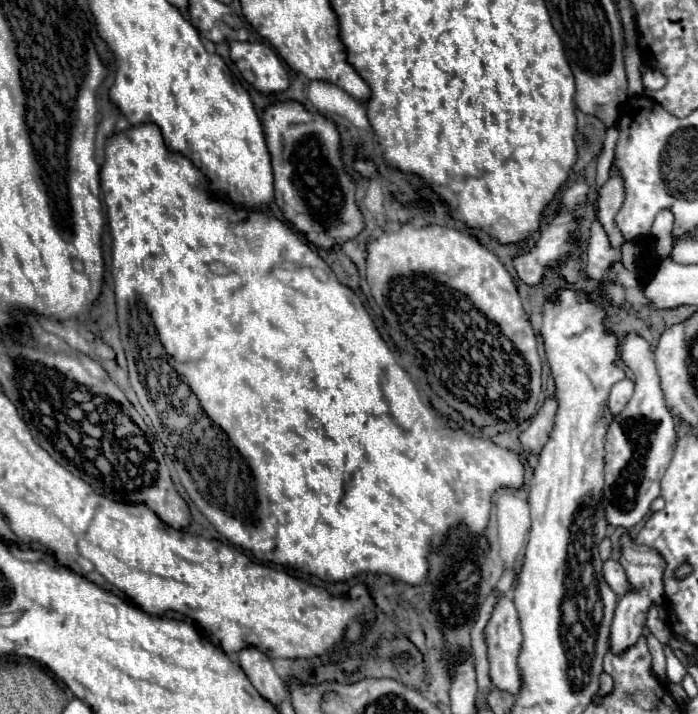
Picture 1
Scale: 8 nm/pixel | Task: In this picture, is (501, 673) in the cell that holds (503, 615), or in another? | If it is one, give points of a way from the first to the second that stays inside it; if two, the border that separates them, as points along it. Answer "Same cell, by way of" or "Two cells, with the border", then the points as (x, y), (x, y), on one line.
Same cell, by way of (491, 630), (494, 652)

